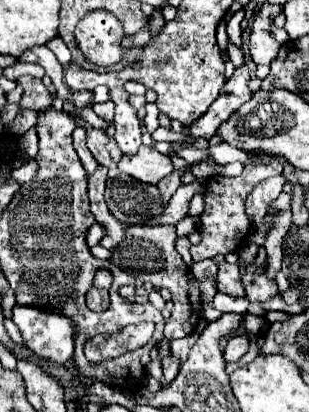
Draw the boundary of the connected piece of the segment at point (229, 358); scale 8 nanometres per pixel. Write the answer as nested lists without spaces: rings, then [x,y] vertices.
[[[236,335],[228,341],[226,349],[224,349],[224,361],[226,363],[234,363],[238,361],[250,347],[250,337],[248,335]]]

